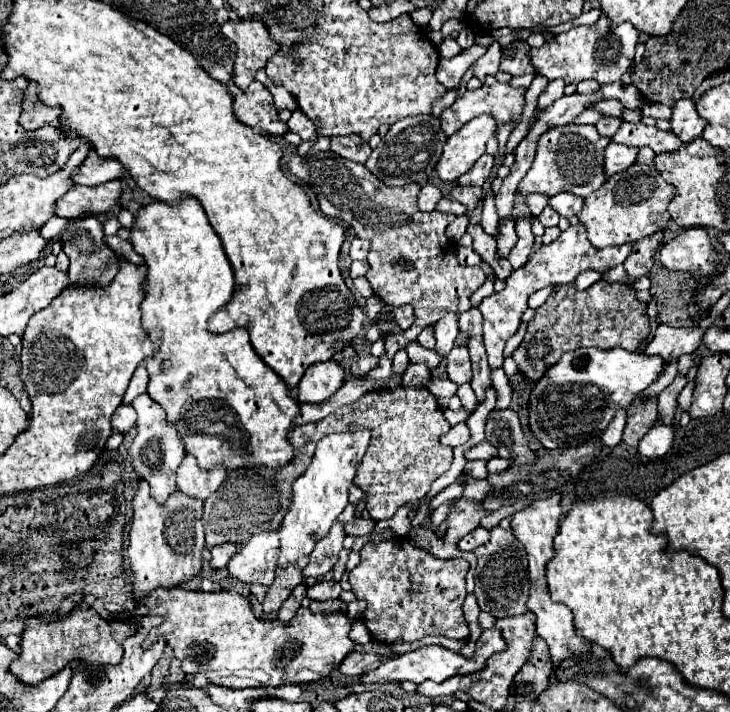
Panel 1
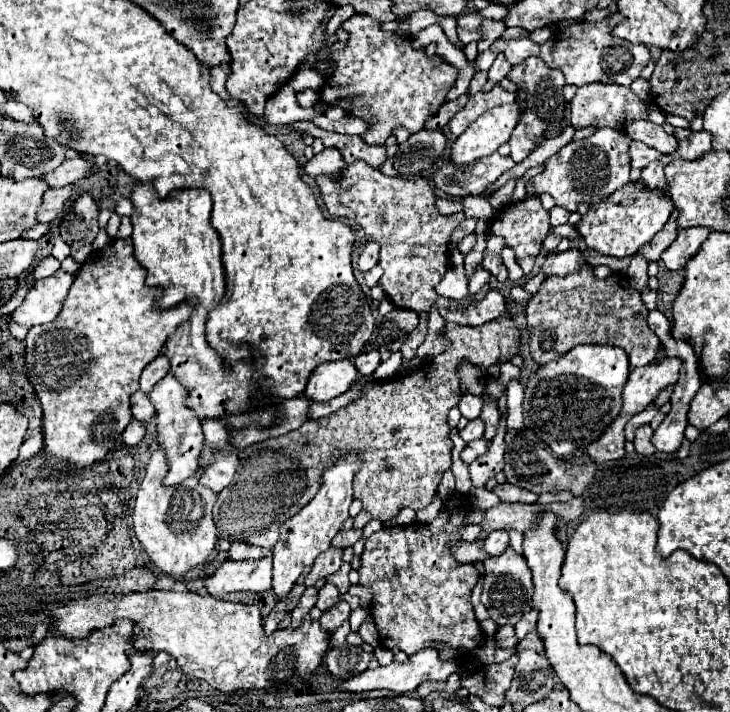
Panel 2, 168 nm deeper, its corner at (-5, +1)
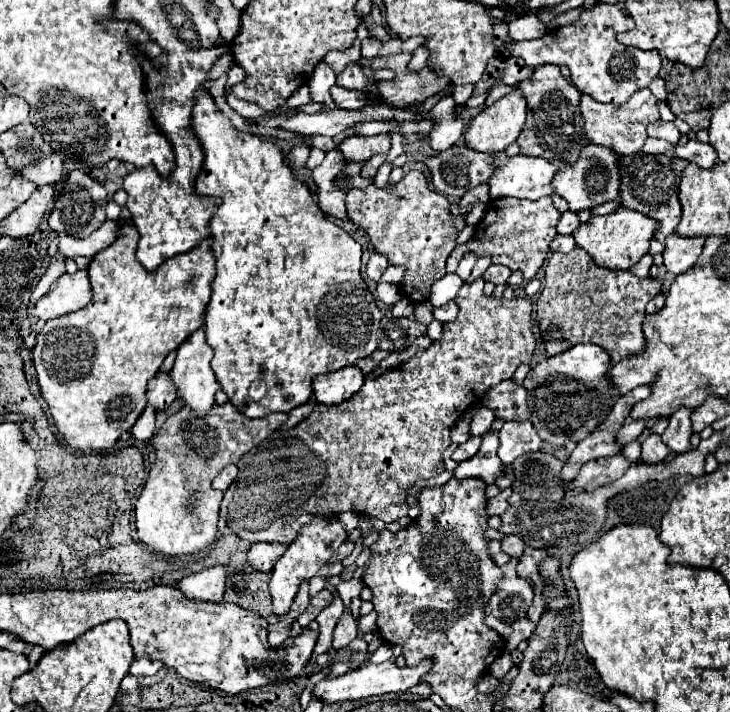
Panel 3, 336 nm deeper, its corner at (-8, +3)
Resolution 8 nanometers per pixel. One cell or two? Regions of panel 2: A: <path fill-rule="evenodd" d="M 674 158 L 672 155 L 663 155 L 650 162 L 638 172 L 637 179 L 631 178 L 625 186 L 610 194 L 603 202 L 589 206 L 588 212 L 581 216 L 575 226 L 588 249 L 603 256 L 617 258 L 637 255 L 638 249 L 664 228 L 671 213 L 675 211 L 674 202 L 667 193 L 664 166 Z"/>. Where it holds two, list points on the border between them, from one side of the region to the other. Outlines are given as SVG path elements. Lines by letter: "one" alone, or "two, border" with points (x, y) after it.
A: two, border (637, 179), (646, 185), (666, 191)

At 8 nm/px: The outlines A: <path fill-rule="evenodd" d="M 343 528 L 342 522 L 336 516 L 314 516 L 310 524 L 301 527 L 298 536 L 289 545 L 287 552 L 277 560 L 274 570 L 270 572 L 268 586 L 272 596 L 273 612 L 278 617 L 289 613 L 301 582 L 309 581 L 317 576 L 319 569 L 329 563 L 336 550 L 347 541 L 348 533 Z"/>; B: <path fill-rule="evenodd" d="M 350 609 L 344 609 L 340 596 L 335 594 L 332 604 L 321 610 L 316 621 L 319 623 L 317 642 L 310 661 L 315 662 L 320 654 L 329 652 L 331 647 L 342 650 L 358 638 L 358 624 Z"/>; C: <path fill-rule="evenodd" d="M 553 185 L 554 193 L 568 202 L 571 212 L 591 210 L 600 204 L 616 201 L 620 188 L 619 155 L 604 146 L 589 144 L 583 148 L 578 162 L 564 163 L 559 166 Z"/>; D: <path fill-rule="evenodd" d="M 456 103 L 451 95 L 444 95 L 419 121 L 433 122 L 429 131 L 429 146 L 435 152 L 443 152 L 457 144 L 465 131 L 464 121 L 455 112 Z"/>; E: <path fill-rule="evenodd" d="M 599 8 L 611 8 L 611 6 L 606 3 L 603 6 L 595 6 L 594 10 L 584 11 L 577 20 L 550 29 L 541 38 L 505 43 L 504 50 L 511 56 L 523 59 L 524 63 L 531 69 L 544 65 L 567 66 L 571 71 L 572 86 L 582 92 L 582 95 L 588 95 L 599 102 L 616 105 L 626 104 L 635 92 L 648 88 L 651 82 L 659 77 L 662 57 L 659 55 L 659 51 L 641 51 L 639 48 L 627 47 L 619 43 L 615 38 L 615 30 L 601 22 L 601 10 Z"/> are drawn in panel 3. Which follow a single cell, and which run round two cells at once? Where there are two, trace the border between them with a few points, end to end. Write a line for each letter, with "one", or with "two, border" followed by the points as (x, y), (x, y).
A: one
B: two, border (344, 609), (332, 633), (332, 646)
C: one
D: one
E: one

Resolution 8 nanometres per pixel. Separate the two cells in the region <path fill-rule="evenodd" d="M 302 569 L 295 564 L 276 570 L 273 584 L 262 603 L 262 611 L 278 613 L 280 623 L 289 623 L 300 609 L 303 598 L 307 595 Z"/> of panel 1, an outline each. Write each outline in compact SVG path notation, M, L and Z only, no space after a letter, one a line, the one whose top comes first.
M295 564L276 570L273 584L269 586L269 592L263 600L262 611L266 614L278 613L279 608L300 583L304 583L304 576L302 569L298 569Z
M304 582L300 583L298 587L295 587L294 591L291 592L291 596L289 596L287 601L279 608L278 620L280 623L289 623L291 619L293 619L296 611L302 607L301 602L307 595L307 588Z

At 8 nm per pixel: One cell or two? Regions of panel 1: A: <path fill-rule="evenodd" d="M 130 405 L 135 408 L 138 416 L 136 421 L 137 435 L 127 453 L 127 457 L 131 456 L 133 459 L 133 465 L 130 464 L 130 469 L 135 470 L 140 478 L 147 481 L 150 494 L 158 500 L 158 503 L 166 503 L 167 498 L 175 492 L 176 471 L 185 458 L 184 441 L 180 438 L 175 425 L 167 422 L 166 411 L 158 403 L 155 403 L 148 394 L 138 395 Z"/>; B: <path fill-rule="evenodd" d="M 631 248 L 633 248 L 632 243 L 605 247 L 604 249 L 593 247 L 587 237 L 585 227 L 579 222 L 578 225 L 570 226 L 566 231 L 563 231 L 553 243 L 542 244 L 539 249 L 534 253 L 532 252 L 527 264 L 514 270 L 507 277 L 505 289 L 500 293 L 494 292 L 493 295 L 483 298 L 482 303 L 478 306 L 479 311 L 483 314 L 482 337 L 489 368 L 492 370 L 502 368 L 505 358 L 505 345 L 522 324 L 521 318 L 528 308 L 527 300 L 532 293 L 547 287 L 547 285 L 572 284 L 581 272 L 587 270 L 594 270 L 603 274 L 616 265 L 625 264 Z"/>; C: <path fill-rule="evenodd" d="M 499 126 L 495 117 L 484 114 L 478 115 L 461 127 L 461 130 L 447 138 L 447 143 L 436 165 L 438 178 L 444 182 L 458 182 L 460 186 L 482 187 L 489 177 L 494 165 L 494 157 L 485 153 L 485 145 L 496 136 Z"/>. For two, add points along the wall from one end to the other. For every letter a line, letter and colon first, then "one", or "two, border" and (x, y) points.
A: one
B: one
C: two, border (484, 152), (470, 167), (458, 181)

